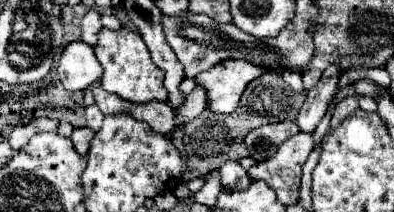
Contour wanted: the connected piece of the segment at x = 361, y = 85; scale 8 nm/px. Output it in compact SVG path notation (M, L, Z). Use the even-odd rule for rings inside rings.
M368 78L358 80L354 86L356 86L356 92L362 94L362 96L372 96L374 98L374 94L376 94L376 82L372 82Z

